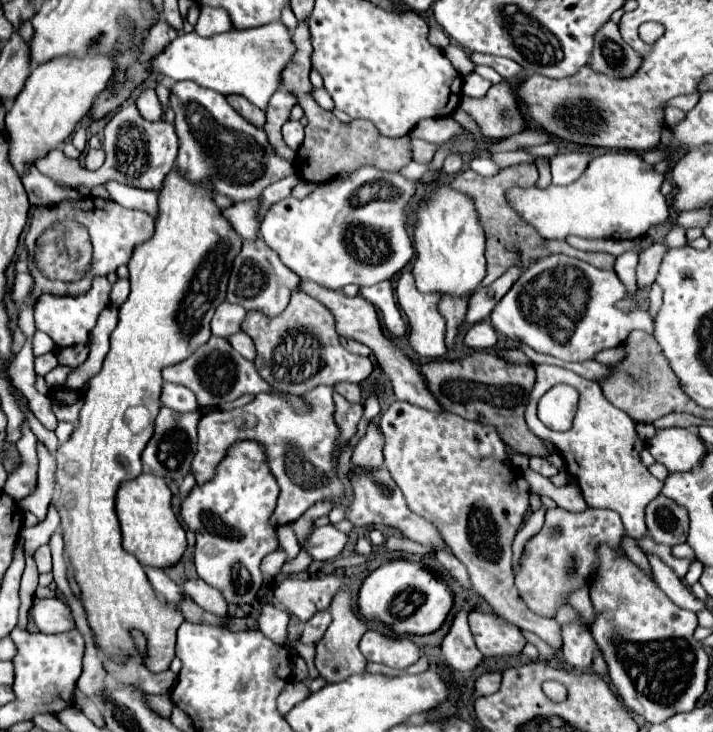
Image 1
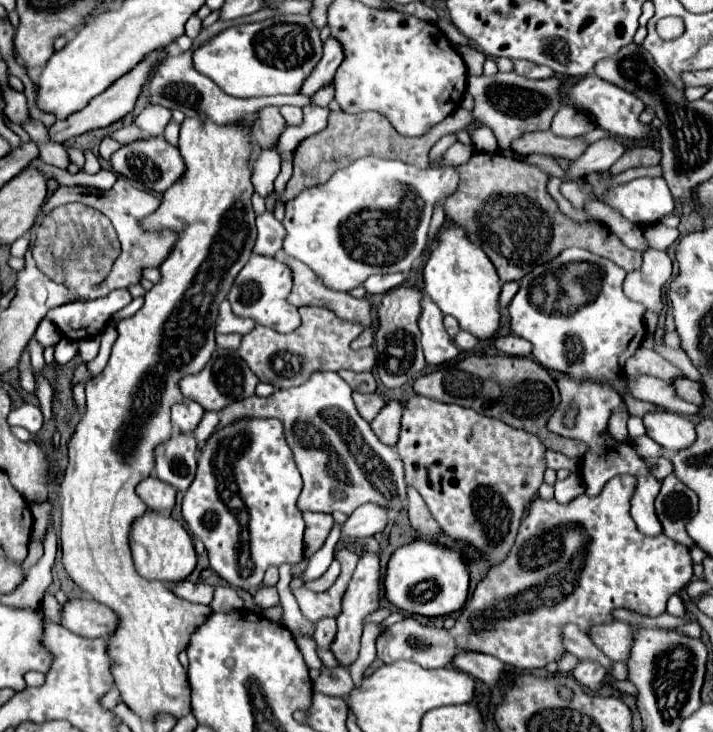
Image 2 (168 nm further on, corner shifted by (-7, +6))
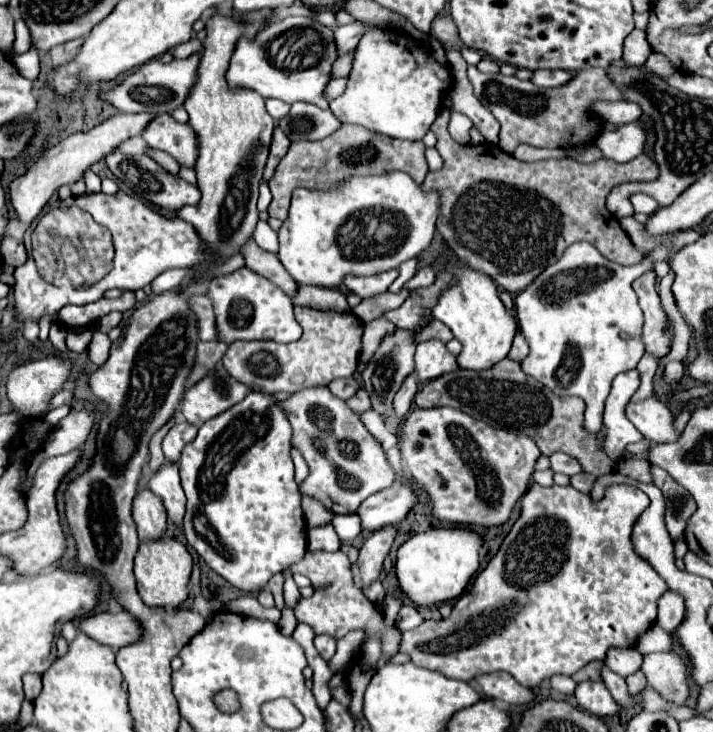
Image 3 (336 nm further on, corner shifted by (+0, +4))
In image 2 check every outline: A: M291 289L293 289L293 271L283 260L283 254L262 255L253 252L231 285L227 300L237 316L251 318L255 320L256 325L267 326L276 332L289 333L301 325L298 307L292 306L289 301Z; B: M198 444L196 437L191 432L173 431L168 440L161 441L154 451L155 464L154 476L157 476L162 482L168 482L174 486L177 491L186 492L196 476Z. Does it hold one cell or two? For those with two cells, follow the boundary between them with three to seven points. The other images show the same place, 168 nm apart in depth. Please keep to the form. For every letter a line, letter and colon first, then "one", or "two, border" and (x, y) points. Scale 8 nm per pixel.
A: one
B: one

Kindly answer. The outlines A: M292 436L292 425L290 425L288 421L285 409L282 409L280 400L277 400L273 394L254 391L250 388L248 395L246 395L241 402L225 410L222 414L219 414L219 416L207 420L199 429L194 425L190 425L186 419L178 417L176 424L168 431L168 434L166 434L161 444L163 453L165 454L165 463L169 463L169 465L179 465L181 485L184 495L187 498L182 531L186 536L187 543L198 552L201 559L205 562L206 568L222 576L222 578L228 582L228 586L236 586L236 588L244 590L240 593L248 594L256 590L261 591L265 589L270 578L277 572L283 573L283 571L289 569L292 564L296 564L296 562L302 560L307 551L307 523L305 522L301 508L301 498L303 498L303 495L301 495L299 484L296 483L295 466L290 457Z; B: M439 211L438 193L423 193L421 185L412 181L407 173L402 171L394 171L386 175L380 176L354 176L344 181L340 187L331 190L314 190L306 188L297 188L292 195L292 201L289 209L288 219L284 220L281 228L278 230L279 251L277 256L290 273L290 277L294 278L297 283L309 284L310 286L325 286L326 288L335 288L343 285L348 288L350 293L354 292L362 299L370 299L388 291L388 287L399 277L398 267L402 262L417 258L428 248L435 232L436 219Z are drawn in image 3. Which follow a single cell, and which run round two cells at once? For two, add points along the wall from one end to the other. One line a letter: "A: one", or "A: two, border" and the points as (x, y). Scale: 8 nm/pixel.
A: two, border (198, 429), (194, 439), (181, 451), (178, 460), (179, 464)
B: two, border (397, 269), (392, 268), (372, 274), (347, 274), (342, 279), (343, 282)

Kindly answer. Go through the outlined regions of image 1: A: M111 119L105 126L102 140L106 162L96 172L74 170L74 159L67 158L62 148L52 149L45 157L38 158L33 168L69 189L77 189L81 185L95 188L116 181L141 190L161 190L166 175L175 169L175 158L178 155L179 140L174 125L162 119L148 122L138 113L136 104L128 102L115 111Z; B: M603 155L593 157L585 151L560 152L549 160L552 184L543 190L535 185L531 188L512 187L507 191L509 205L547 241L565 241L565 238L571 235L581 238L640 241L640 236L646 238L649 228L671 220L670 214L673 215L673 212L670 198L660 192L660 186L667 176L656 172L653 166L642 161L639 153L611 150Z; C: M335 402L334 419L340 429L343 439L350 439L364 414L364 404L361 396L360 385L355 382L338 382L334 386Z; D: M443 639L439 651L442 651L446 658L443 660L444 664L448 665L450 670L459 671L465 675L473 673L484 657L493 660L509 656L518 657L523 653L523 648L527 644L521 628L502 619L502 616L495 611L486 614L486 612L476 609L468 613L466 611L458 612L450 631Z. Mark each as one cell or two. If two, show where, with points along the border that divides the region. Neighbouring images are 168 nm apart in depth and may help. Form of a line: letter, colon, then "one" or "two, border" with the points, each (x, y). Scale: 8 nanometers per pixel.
A: one
B: two, border (593, 157), (581, 176), (574, 181), (565, 185), (552, 184)
C: two, border (335, 393), (340, 393), (352, 402), (362, 401)
D: two, border (467, 613), (466, 619), (469, 631), (476, 648), (483, 657)

